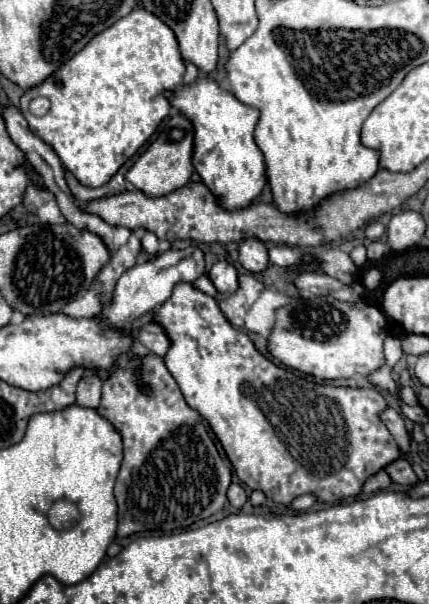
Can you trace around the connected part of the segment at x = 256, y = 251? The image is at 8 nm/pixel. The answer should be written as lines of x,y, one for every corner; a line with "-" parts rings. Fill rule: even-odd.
245,239
239,247
239,261
251,273
261,273
269,263
267,245
259,239

